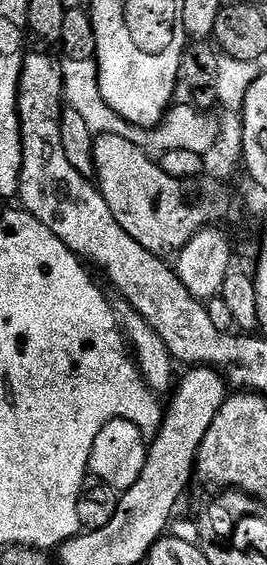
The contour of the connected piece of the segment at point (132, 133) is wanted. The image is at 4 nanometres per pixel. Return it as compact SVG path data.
M66 58L62 62L61 68L65 81L65 103L79 109L79 113L87 121L87 125L91 125L94 136L119 133L121 137L127 137L135 146L155 155L162 155L175 149L188 149L191 153L205 156L218 139L219 117L215 113L214 115L209 113L211 111L197 108L194 104L174 104L165 113L161 122L152 129L136 127L117 113L105 99L104 93L101 91L101 69L97 66L96 59Z

